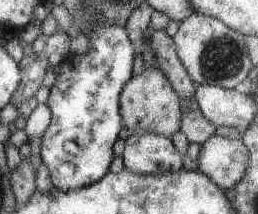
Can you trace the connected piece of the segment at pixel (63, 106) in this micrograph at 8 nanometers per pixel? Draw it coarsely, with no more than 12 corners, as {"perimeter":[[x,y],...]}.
{"perimeter":[[90,27],[59,64],[41,162],[53,186],[109,172],[134,48]]}

